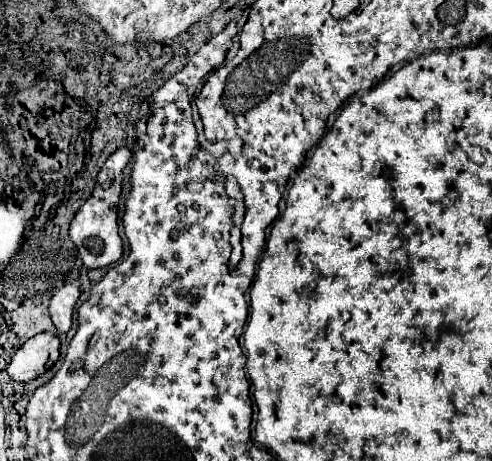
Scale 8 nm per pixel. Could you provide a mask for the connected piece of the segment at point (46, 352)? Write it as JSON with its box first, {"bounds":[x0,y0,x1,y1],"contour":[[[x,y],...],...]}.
{"bounds":[17,334,59,382],"contour":[[[37,334],[17,350],[17,382],[29,382],[47,372],[59,358],[59,338],[55,334]]]}

